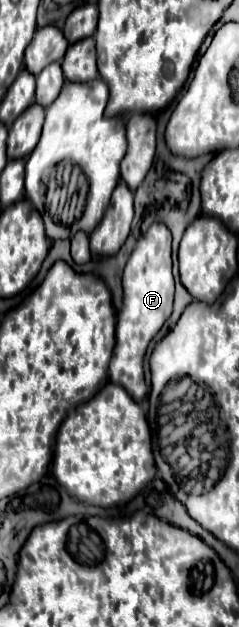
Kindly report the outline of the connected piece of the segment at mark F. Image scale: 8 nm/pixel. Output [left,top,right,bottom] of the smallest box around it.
[109,222,173,402]

